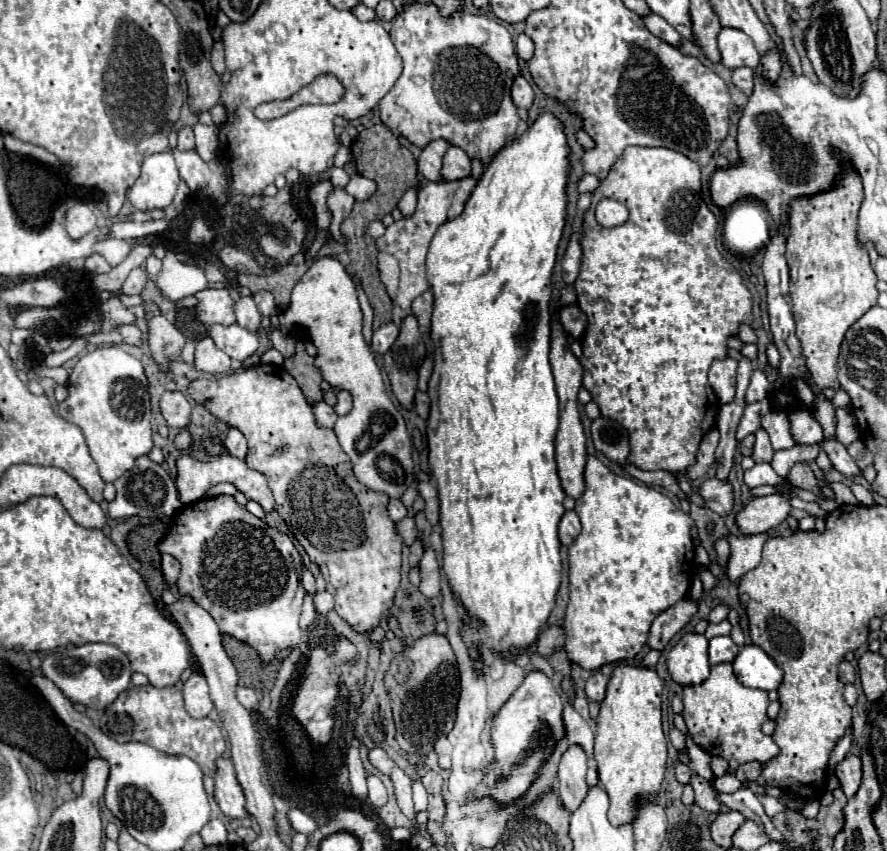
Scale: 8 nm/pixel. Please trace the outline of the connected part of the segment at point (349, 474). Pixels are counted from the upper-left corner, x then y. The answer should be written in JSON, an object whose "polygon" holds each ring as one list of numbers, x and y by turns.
{"polygon":[[258,364,246,370,238,370,236,374,222,376,218,380,206,380,206,378,194,380,188,386,188,396,198,404,206,406,216,418,224,420,228,426,238,428,246,436,248,440,246,464,268,478,270,490,274,492,276,498,276,512,284,518,296,540,304,546,310,560,320,566,320,572,328,584,326,590,336,600,338,616,344,622,348,622,350,628,358,634,374,630,374,614,376,614,376,626,380,626,384,614,392,608,396,590,400,586,400,554,402,554,402,540,396,534,396,526,386,510,388,496,384,492,374,492,356,480,350,458,340,448,336,434,332,430,324,430,314,424,312,408,304,398,300,386,296,384,296,380,282,366]]}

